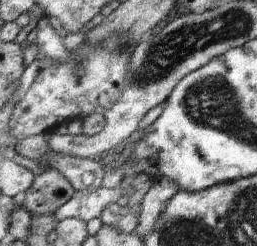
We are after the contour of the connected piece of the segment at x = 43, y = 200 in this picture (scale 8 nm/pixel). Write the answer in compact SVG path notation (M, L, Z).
M46 168L44 174L36 176L34 186L20 198L22 206L34 214L54 214L72 200L78 190L60 170Z

